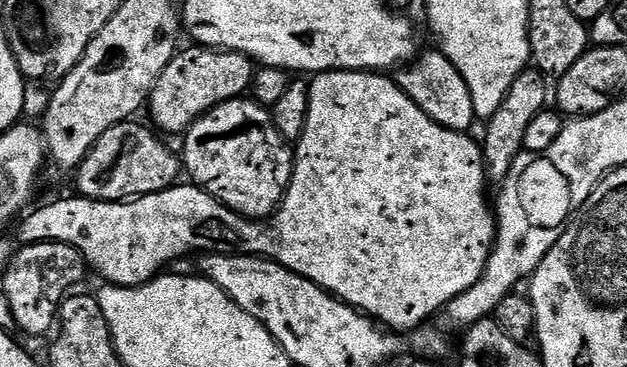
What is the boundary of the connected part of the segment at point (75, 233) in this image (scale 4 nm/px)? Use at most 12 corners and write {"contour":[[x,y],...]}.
{"contour":[[395,78],[311,80],[267,221],[195,185],[33,206],[114,287],[261,255],[393,332],[480,279],[484,152]]}

